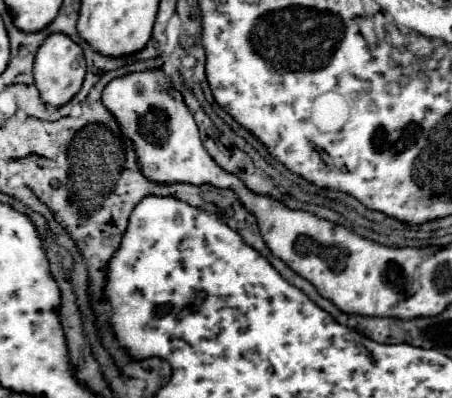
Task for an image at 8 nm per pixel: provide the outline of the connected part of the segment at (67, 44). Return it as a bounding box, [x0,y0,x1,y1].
[33,33,87,107]

